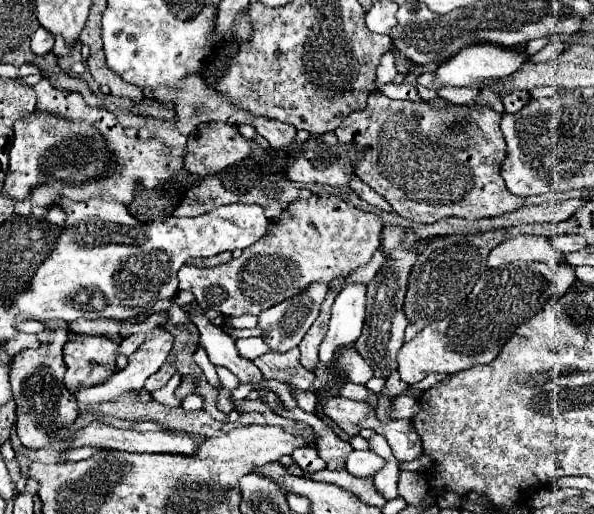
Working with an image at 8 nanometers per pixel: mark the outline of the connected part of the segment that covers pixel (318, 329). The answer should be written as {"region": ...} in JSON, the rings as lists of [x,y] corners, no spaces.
{"region":[[[341,288],[337,290],[329,290],[327,300],[321,306],[321,312],[317,316],[317,320],[313,322],[313,326],[309,328],[309,332],[303,336],[303,340],[299,342],[299,350],[301,350],[301,364],[303,368],[307,368],[309,372],[315,372],[315,366],[319,362],[319,344],[323,342],[325,334],[327,334],[327,320],[331,314],[331,304],[335,300],[335,296],[339,294]]]}

